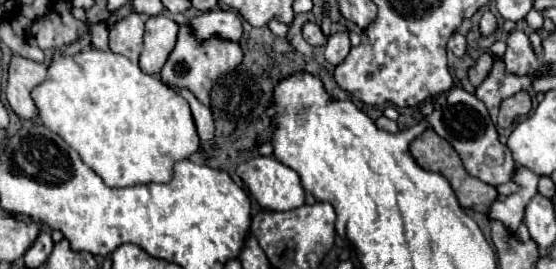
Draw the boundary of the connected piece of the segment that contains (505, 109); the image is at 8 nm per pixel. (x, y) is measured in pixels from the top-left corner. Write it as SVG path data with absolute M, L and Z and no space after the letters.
M523 92L523 98L507 98L503 100L503 106L499 110L499 126L501 128L509 128L513 124L513 118L515 116L523 116L523 114L529 114L531 110L531 100L529 100L529 94Z

